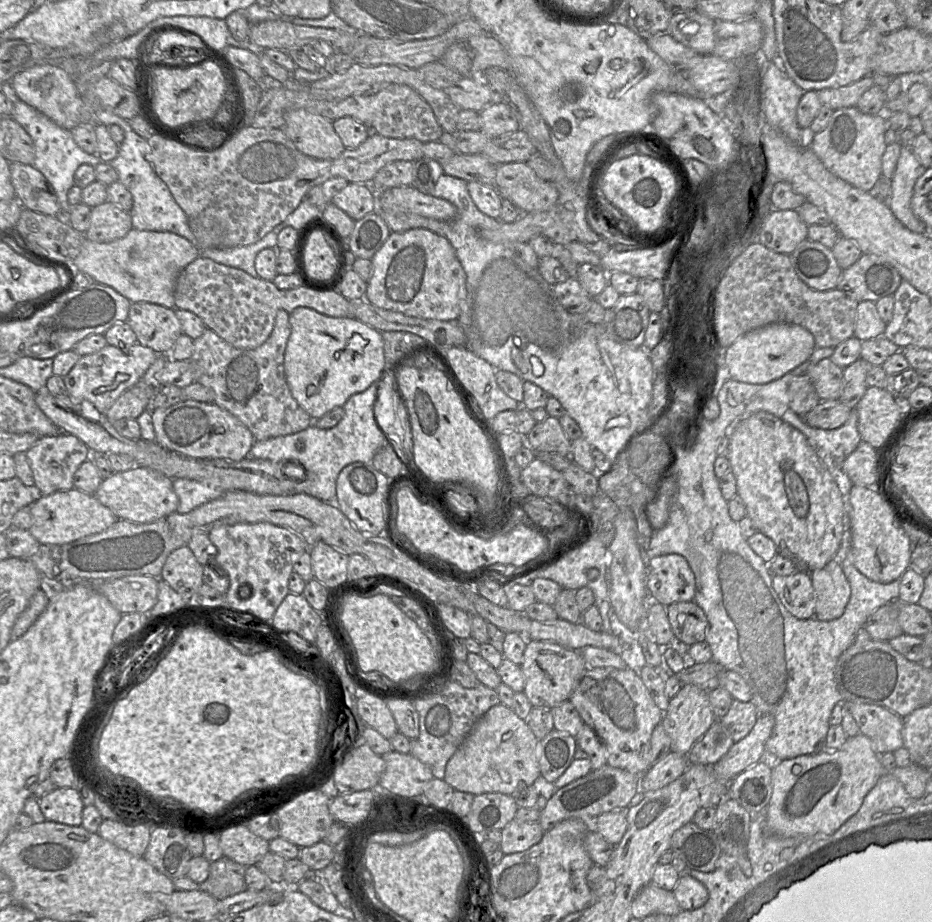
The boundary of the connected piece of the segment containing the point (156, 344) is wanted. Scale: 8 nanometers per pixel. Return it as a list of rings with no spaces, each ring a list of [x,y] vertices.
[[[148,302],[131,303],[127,323],[137,337],[137,343],[151,348],[158,355],[169,355],[176,340],[182,334],[181,323],[174,309]]]

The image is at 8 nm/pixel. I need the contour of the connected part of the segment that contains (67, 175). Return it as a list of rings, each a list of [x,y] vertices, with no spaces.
[[[19,100],[14,103],[11,116],[30,135],[34,142],[35,159],[33,166],[39,170],[52,185],[61,206],[61,217],[67,220],[70,210],[68,191],[74,185],[74,174],[82,164],[97,166],[101,161],[98,155],[90,155],[74,141],[71,130],[58,126],[50,118]]]

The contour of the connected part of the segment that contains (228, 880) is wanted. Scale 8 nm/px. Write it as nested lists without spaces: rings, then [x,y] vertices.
[[[223,856],[210,863],[208,878],[200,884],[200,890],[217,900],[223,900],[247,890],[246,867]]]

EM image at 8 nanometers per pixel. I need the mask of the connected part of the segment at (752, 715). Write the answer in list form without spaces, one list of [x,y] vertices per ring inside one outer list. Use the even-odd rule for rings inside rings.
[[[733,699],[730,708],[720,722],[729,730],[734,742],[738,742],[749,734],[758,718],[755,705]]]

